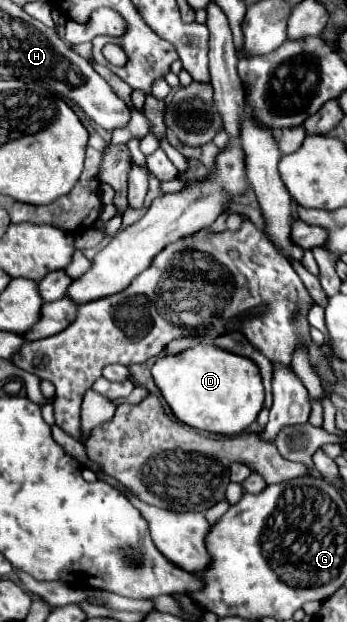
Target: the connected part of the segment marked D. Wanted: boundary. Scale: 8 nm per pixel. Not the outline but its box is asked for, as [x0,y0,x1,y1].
[151,345,265,435]

